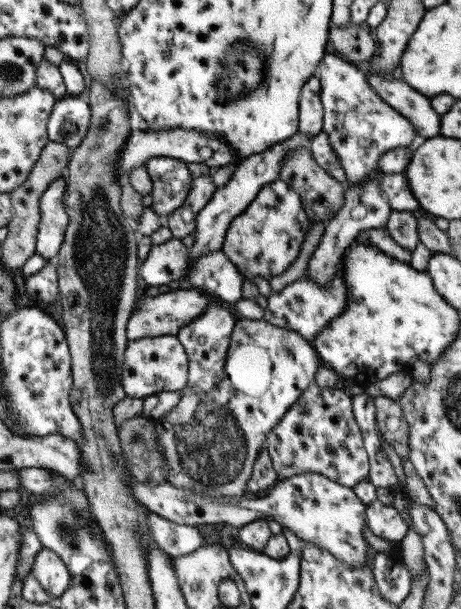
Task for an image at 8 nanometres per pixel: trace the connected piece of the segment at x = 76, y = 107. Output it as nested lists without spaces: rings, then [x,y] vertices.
[[[66,95],[57,99],[47,118],[47,139],[67,145],[72,150],[83,140],[89,118],[89,104],[83,102],[83,98]]]

